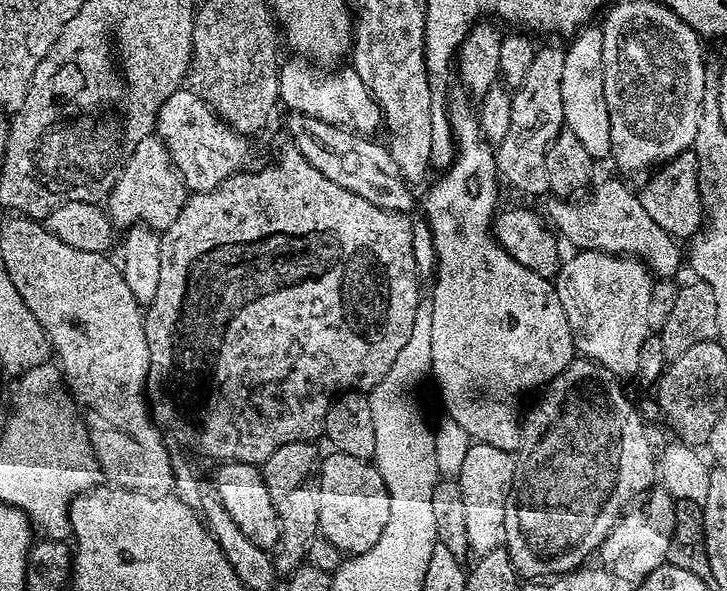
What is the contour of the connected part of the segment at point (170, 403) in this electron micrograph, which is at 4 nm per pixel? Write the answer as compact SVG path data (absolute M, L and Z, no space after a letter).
M285 143L277 150L273 164L268 164L257 172L235 172L214 190L189 195L182 214L178 214L170 227L163 229L160 238L162 278L158 280L158 294L147 307L144 318L146 342L150 346L147 382L150 400L153 405L161 404L168 408L171 435L189 453L209 456L215 462L262 466L266 458L270 458L270 454L278 450L278 446L319 441L324 436L326 414L337 396L350 391L367 393L377 388L386 378L390 366L394 366L394 358L398 358L402 346L406 346L406 341L410 339L410 330L414 330L422 299L422 276L416 268L412 241L413 217L402 212L380 209L358 194L330 182L329 178L320 174L303 157L294 143Z

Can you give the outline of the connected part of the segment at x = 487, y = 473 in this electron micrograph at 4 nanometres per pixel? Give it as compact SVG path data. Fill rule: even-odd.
M474 442L469 445L458 483L464 502L468 545L478 554L485 551L486 544L503 539L505 508L512 489L514 472L513 453L499 450L496 446L488 446L486 443Z

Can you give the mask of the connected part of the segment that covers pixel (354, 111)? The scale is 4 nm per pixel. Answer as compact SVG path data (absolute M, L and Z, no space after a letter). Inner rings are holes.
M296 58L300 60L292 60L289 64L281 63L280 69L280 104L293 113L300 113L314 119L321 119L322 122L332 123L336 127L342 127L350 132L364 137L371 137L374 132L382 128L382 113L380 107L376 105L376 99L368 93L368 87L362 82L362 78L358 78L358 74L351 70L345 72L332 72L336 70L328 70L325 76L316 76L317 69L313 67L307 59Z

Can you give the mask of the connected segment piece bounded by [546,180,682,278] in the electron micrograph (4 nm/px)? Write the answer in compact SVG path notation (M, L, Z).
M604 180L598 184L587 193L588 200L577 199L573 202L568 198L552 198L546 216L554 225L555 231L563 239L565 236L573 244L573 249L630 256L644 261L648 265L648 271L657 277L675 277L675 272L680 268L680 260L682 264L682 248L680 252L676 245L679 244L677 237L662 230L662 226L658 226L658 222L654 222L654 218L650 218L650 214L642 210L639 195L635 191L631 192L622 181Z

